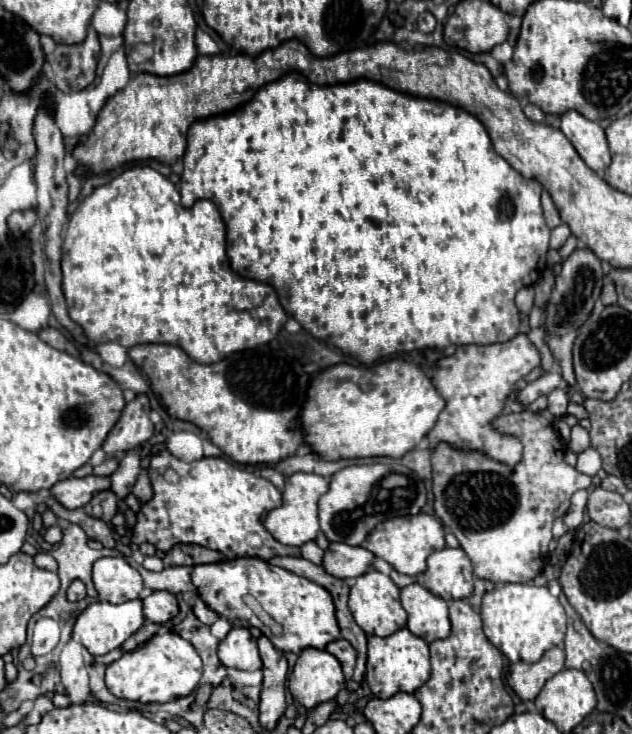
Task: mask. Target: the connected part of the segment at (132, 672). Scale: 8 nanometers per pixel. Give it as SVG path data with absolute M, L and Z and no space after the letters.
M176 632L156 634L142 646L132 652L124 652L124 656L112 662L106 668L106 686L108 690L124 700L136 700L144 704L152 702L170 702L174 698L188 696L202 676L202 660L194 646L182 640Z

